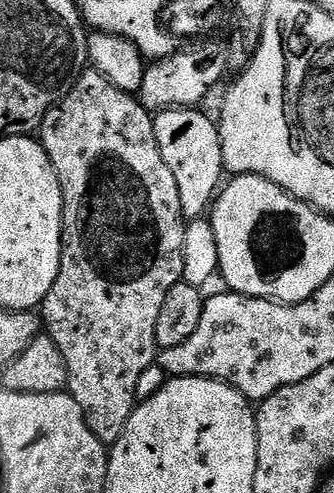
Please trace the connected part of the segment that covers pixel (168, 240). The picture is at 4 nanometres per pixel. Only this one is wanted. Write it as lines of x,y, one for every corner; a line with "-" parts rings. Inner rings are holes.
85,71
80,74
74,87
59,103
44,116
44,122
38,130
40,146
46,151
54,171
58,175
58,183
62,187
62,203
64,204
64,230
60,240
60,270
58,279
54,279
54,287
46,295
42,306
42,325
47,336
58,343
58,351
62,351
62,359
66,359
68,372
68,392
78,403
84,416
86,427
98,435
105,447
116,444
116,440
126,431
126,423
138,404
136,388
138,379
146,367
157,364
158,346
156,343
156,328
158,314
162,311
162,303
166,303
166,295
170,295
170,287
174,287
184,276
184,231
186,218
182,211
182,199
178,199
178,183
166,167
166,159
162,159
162,151
158,151
158,139
154,135
154,117
149,110
140,104
133,94
118,91
114,83
95,71

